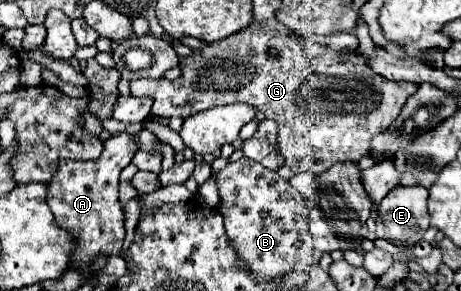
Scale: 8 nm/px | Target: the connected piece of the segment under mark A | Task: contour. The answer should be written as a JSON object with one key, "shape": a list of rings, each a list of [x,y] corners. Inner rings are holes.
{"shape":[[[129,132],[113,134],[103,148],[103,154],[95,162],[67,160],[59,162],[59,174],[47,184],[47,204],[55,216],[55,222],[69,230],[77,240],[77,250],[73,252],[73,270],[89,272],[89,264],[97,254],[119,254],[125,238],[123,210],[117,198],[119,172],[131,162],[139,146],[135,136]]]}

